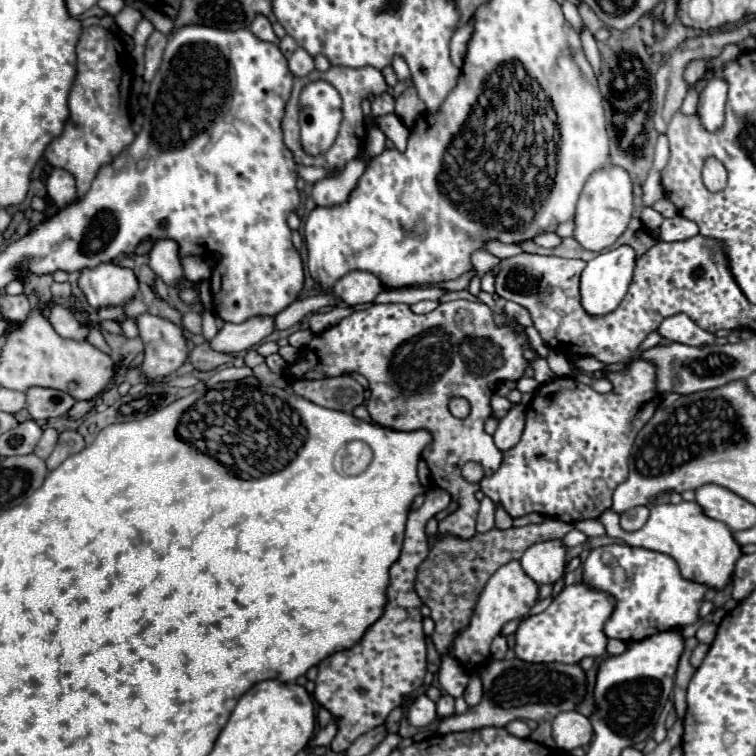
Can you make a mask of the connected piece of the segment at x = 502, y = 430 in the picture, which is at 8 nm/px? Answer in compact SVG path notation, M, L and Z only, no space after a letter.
M516 404L512 406L504 418L500 418L498 428L494 432L494 444L504 452L518 444L522 432L524 432L524 406Z

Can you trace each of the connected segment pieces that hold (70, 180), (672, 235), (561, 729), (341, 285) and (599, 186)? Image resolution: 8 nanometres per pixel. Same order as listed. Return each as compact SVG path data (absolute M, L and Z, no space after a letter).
M54 168L46 180L48 196L58 208L66 208L68 204L76 202L76 186L74 176L70 172L64 172L62 168Z
M680 214L670 220L664 220L660 226L660 240L664 240L664 242L680 242L680 240L688 240L696 234L698 234L698 226L686 218L682 218Z
M576 710L560 712L552 720L552 736L560 750L570 752L574 748L586 746L592 740L592 724Z
M360 270L348 272L344 278L340 278L334 284L334 296L340 298L348 306L368 304L382 290L384 290L384 286L380 284L378 276L372 276L370 272L360 272Z
M612 166L608 170L594 172L578 198L574 216L574 240L590 252L602 252L610 248L624 234L632 218L632 206L632 182L624 168Z

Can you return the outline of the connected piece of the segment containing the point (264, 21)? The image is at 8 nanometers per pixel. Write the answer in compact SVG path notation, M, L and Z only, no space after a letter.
M256 16L256 20L252 22L250 26L250 32L258 38L258 40L264 40L264 42L276 42L276 34L270 26L270 20L266 16Z

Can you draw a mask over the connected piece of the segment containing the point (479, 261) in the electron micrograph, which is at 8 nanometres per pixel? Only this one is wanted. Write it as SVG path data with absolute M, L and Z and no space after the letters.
M476 250L474 254L472 254L472 266L478 270L478 276L484 276L492 266L496 266L500 260L496 258L496 256L492 256L492 254L488 254L488 252L484 252L484 250Z

